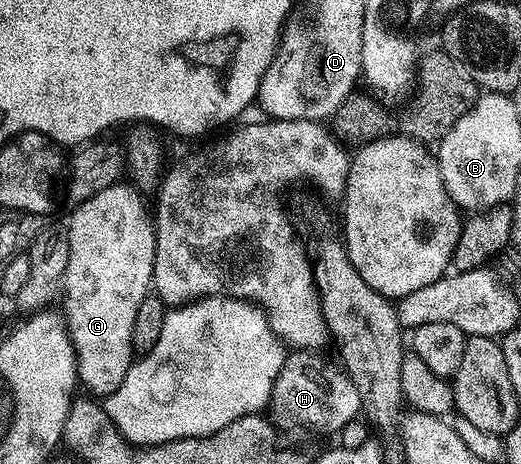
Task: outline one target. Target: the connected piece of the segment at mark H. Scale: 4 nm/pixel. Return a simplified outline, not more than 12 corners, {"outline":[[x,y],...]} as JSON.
{"outline":[[292,351],[266,409],[277,429],[339,434],[358,387],[316,351]]}

